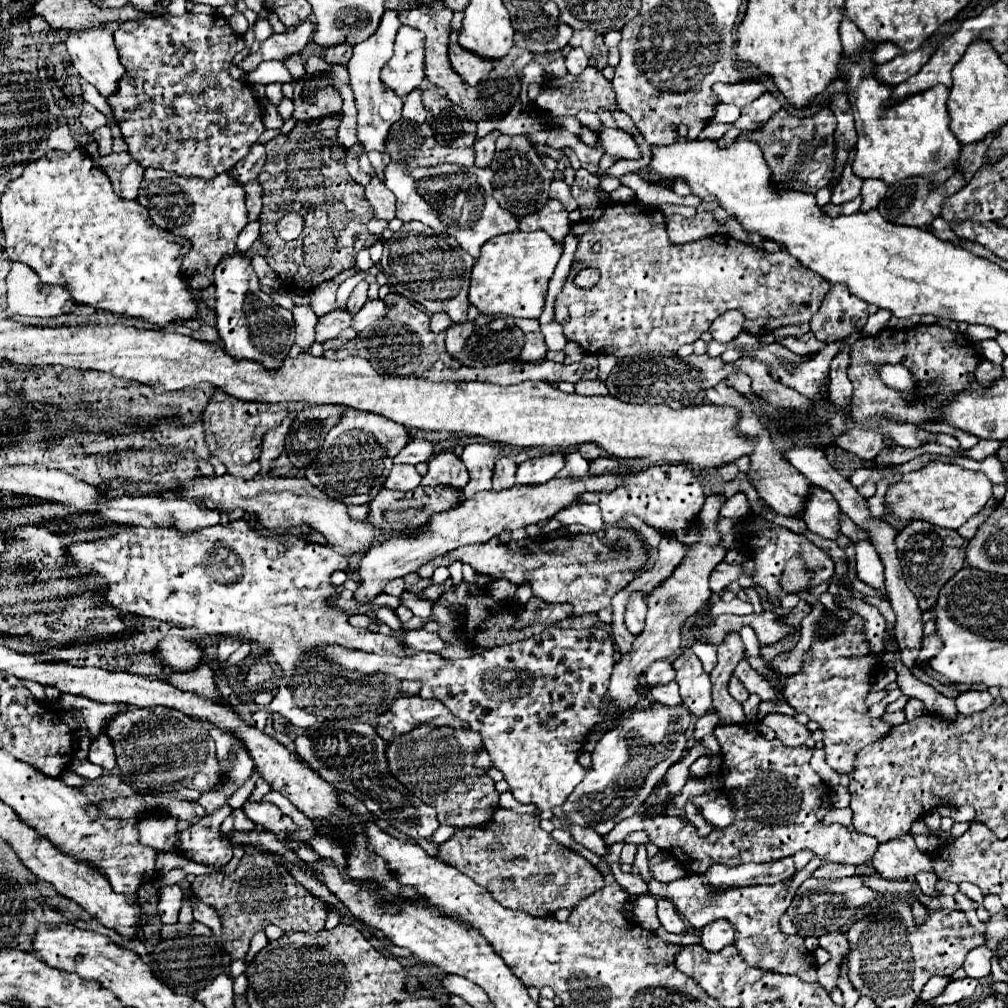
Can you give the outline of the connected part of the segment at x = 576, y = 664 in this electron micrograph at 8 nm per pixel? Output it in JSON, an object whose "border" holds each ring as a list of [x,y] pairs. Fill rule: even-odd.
{"border":[[[548,626],[534,638],[496,646],[462,660],[444,660],[440,654],[432,652],[418,652],[414,656],[398,658],[338,646],[326,648],[328,658],[348,670],[360,670],[362,674],[382,672],[386,676],[398,676],[400,680],[420,680],[424,684],[420,690],[422,698],[442,700],[442,704],[446,704],[454,716],[464,720],[474,732],[482,734],[482,742],[492,766],[504,774],[514,798],[522,804],[534,804],[540,810],[562,806],[584,778],[586,770],[578,764],[578,754],[592,728],[604,716],[600,706],[614,666],[612,652],[614,640],[606,628],[566,630],[556,626]]]}

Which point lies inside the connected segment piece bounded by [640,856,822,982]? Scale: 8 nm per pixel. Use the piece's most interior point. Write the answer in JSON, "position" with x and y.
{"position":[754,911]}

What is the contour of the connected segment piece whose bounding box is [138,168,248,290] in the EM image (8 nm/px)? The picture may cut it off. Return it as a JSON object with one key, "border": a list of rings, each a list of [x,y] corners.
{"border":[[[148,168],[140,184],[138,202],[148,208],[150,218],[158,228],[192,242],[192,250],[182,262],[184,278],[190,288],[202,290],[212,284],[214,268],[222,258],[234,254],[236,238],[248,224],[248,208],[244,204],[244,190],[230,174],[218,174],[210,180],[180,178],[166,170]]]}

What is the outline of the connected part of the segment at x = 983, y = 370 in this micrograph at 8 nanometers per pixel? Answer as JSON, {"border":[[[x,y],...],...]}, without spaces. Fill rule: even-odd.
{"border":[[[988,360],[980,362],[980,366],[976,370],[976,380],[982,382],[982,386],[988,386],[988,384],[1000,380],[1000,378],[1002,378],[1002,368],[1000,366],[996,366],[996,364],[988,362]]]}

